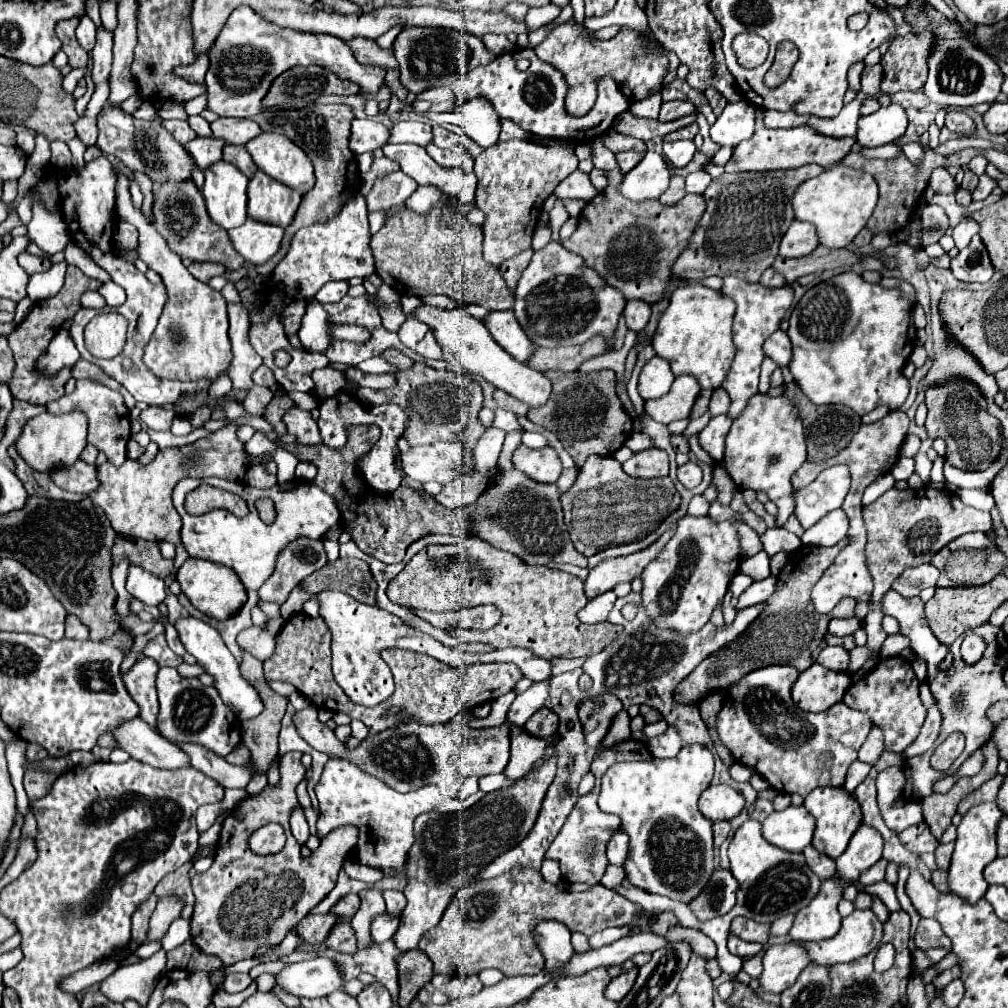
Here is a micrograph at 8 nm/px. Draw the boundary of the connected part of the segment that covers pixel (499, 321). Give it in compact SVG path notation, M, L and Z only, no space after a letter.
M491 311L483 319L485 327L493 335L493 339L517 361L527 361L527 355L535 349L535 345L527 339L521 325L517 323L513 311Z

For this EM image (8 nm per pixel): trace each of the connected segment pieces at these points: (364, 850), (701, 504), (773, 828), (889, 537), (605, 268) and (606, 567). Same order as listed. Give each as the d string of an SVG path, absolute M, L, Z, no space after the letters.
M347 759L327 761L315 793L319 799L319 813L321 813L317 821L319 835L325 837L329 831L347 823L357 825L359 843L353 851L357 861L375 869L391 869L391 871L403 869L407 851L415 841L413 839L415 817L433 811L439 803L439 791L435 785L425 785L409 793L399 793Z
M695 495L689 503L689 515L693 517L705 517L709 511L709 503L703 499L703 495Z
M789 805L783 811L773 811L763 821L763 837L791 853L803 853L803 849L811 843L815 829L813 817L805 811L805 807Z
M921 487L921 491L891 489L883 493L875 503L863 507L863 519L867 527L867 547L865 547L867 569L875 583L873 597L869 601L869 613L865 617L867 621L865 631L867 631L867 647L875 653L879 651L879 647L887 637L887 633L881 627L883 613L879 611L879 599L891 587L891 583L907 567L927 563L931 555L935 555L935 551L939 551L951 539L969 531L987 533L991 529L991 515L967 507L955 493L947 489L939 491L931 487Z
M599 137L591 141L589 147L594 168L605 172L609 183L606 189L585 205L575 233L567 241L563 241L563 245L573 253L581 255L585 263L591 269L599 271L599 275L607 283L619 287L627 301L643 299L647 303L655 303L669 291L685 283L673 279L671 267L677 257L687 249L689 239L705 213L705 197L685 195L675 205L661 205L657 199L641 203L629 201L615 189L615 185L624 177L615 159L615 153L611 153Z
M675 525L663 537L659 537L659 541L655 541L651 547L647 547L639 553L627 555L627 557L607 559L607 561L599 563L597 567L589 569L589 577L585 581L587 599L593 599L593 597L613 589L621 581L631 581L633 577L639 577L641 571L645 569L645 565L651 563L659 555L659 551L663 549L663 545L671 539L673 531L675 531Z

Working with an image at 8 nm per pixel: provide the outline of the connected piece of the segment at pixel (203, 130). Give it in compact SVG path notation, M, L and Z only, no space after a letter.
M199 115L189 117L189 125L191 125L191 129L193 129L199 137L209 137L209 135L211 135L209 123L207 123L203 117L199 117Z

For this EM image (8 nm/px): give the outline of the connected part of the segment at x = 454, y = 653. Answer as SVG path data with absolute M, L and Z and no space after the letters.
M321 591L315 595L319 601L319 617L325 619L329 631L332 635L332 672L335 675L335 681L343 687L343 691L349 695L353 703L373 707L381 701L385 701L393 693L393 677L389 677L387 663L381 659L381 651L389 647L399 647L399 649L413 649L425 655L431 655L451 667L467 667L477 661L509 661L515 663L521 673L531 679L531 681L541 681L551 677L551 665L549 661L531 655L527 649L499 649L491 653L463 653L459 649L451 649L435 641L433 637L411 629L405 625L401 619L395 615L381 611L373 605L365 605L355 601L351 595L341 593L341 591Z

